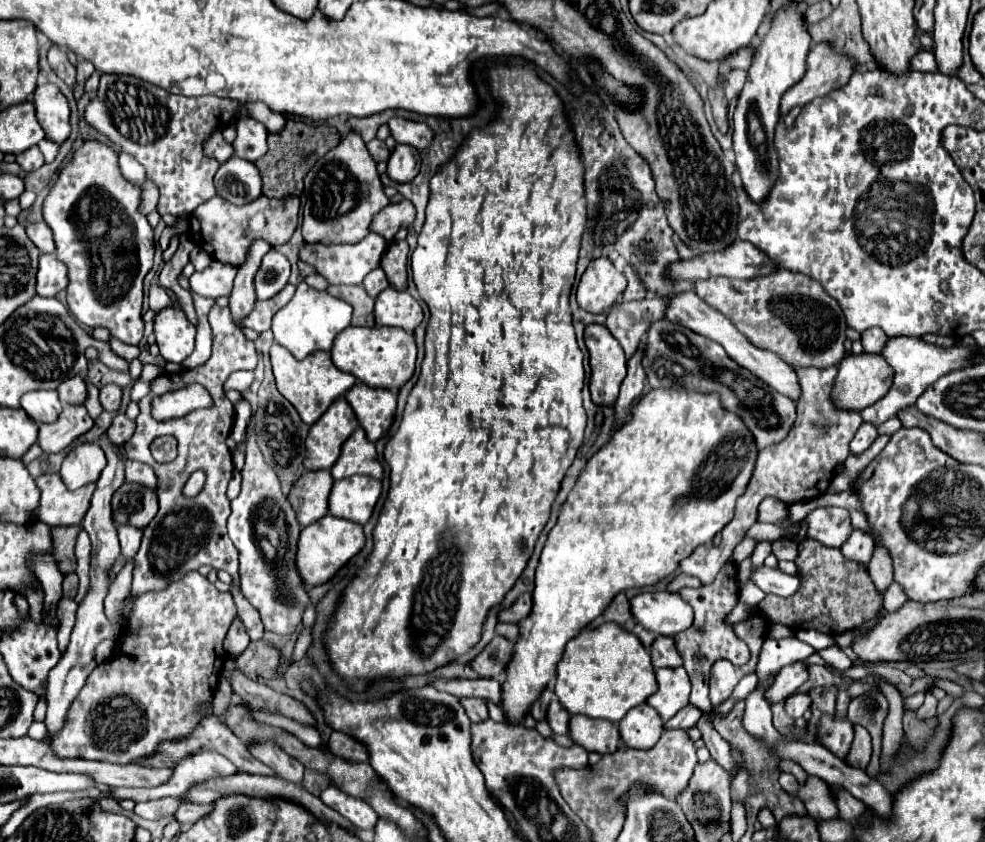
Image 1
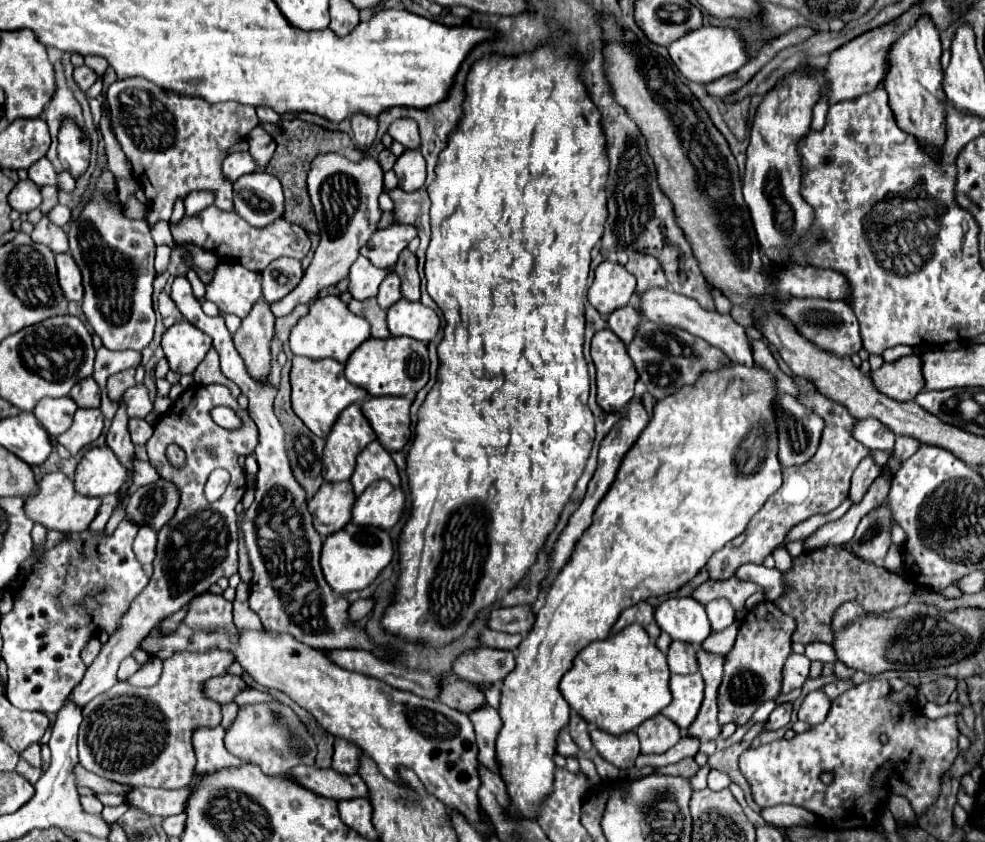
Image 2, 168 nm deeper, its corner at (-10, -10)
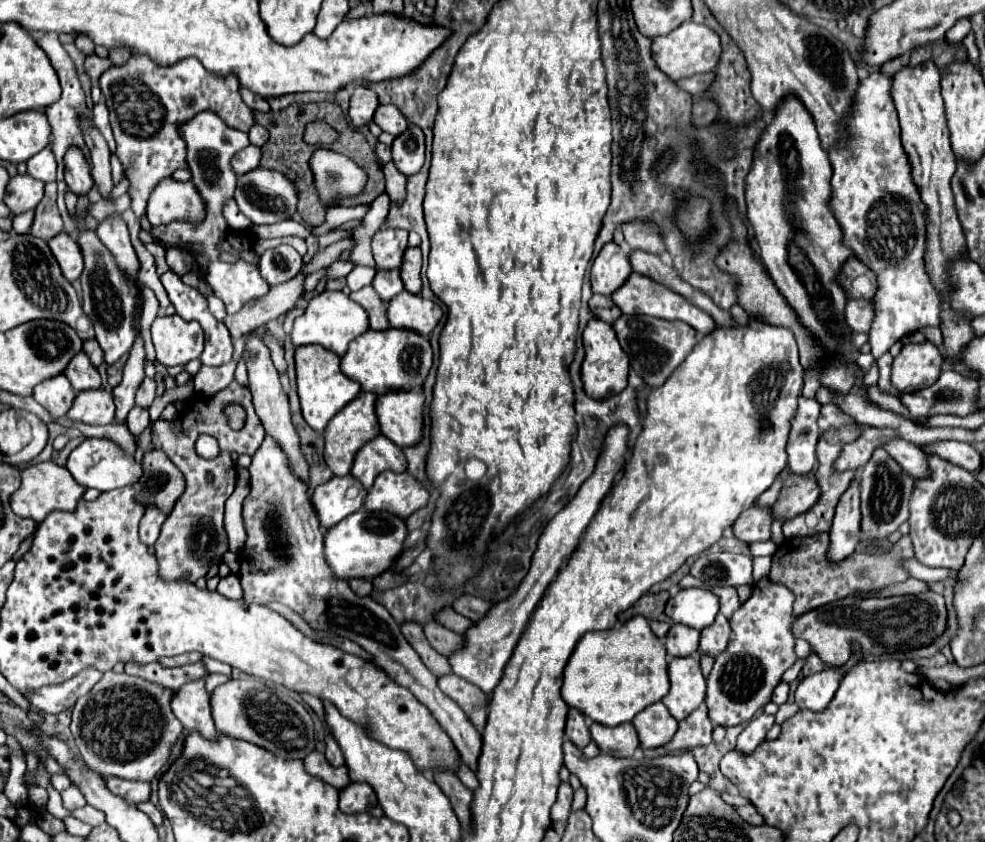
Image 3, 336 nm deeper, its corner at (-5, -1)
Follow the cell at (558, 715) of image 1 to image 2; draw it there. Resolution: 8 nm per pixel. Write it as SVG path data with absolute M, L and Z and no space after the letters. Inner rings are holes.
M572 712L572 714L570 714L568 730L570 730L574 742L578 744L578 748L580 748L584 754L590 754L590 752L592 752L592 740L590 740L590 734L588 734L588 724L586 724L586 720L582 720L576 712Z

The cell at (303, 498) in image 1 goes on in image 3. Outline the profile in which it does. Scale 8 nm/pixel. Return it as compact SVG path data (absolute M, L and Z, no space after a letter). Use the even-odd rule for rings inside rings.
M345 475L331 477L327 483L315 487L311 503L317 511L321 527L329 529L347 515L359 511L363 507L363 497L365 497L363 485L353 475Z

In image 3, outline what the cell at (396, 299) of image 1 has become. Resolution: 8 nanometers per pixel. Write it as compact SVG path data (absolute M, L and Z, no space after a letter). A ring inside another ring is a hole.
M401 291L389 301L387 317L389 325L393 327L419 331L419 335L429 335L443 317L443 311L437 303L421 295Z

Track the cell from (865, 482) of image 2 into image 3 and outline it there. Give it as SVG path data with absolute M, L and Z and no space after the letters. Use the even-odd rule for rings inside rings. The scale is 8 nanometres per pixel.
M851 483L851 487L843 493L843 499L839 499L835 509L835 519L831 527L831 547L829 547L829 559L841 561L847 555L855 553L855 545L861 537L859 531L859 483Z

